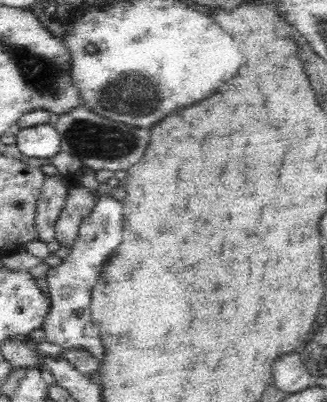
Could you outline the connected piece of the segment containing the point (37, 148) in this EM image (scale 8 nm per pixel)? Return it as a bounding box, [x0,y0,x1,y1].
[16,124,61,158]

